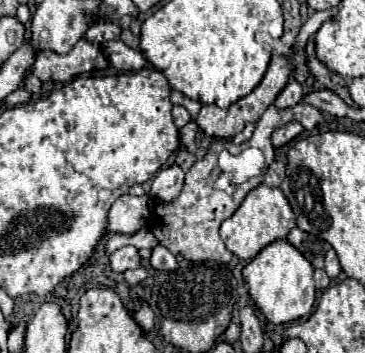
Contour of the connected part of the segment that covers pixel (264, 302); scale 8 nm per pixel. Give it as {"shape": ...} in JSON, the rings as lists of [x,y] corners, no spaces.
{"shape":[[[286,239],[270,243],[244,267],[244,279],[248,283],[250,299],[264,313],[264,317],[274,325],[290,323],[290,321],[308,317],[312,313],[312,307],[316,301],[312,273],[314,273],[314,267]]]}

